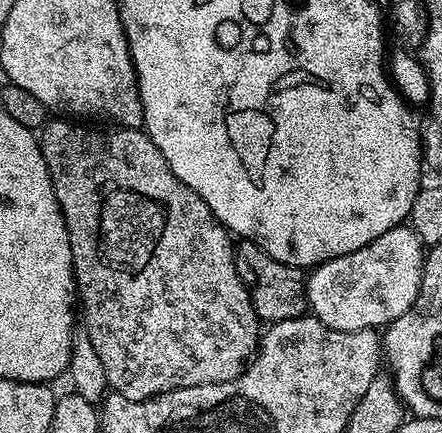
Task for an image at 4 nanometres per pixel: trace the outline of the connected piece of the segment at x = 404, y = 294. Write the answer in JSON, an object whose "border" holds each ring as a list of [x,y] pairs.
{"border":[[[409,225],[380,233],[364,249],[330,259],[313,268],[306,280],[309,314],[334,331],[382,329],[414,306],[420,293],[424,244]]]}

